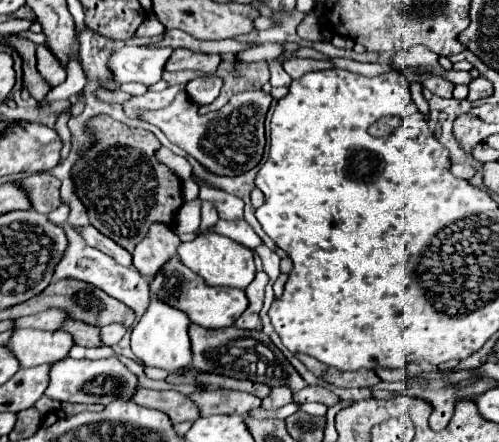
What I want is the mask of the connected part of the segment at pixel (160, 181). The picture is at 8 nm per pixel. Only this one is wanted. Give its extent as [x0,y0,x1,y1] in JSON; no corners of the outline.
[70,116,184,244]

